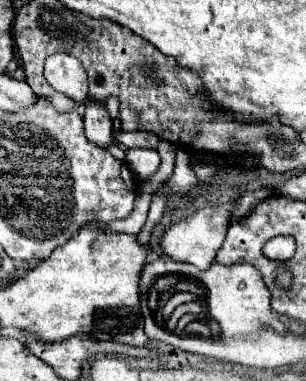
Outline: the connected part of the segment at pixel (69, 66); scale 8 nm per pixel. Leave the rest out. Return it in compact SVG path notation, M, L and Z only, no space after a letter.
M65 53L49 55L43 75L55 91L73 97L75 101L83 101L87 97L87 73L79 59Z

